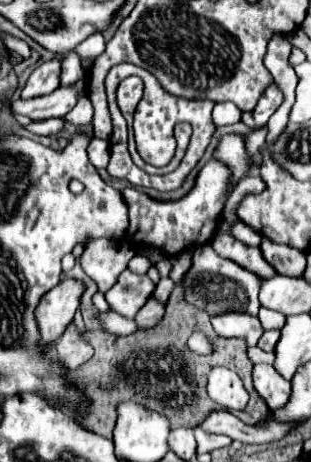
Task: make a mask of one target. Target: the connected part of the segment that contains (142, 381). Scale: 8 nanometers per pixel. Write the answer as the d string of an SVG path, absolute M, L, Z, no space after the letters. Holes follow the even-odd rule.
M181 285L173 289L165 307L165 317L161 319L161 323L157 323L157 327L145 331L139 329L127 337L115 337L105 331L85 331L83 339L93 345L95 355L79 369L67 369L65 381L77 383L77 387L81 387L81 391L85 391L89 399L93 399L93 411L89 411L89 423L85 423L85 429L107 439L111 439L111 431L115 427L117 405L119 401L127 399L165 415L171 429L197 427L197 423L201 423L211 411L217 409L217 405L209 399L205 391L207 373L217 365L235 371L241 377L245 389L249 391L247 407L235 413L243 423L253 425L265 417L265 411L269 411L269 407L265 407L265 401L257 395L251 383L253 363L247 359L245 353L247 343L243 339L223 339L213 335L209 315L185 303ZM193 331L201 331L207 335L213 345L213 351L209 355L197 355L187 347L187 337Z

